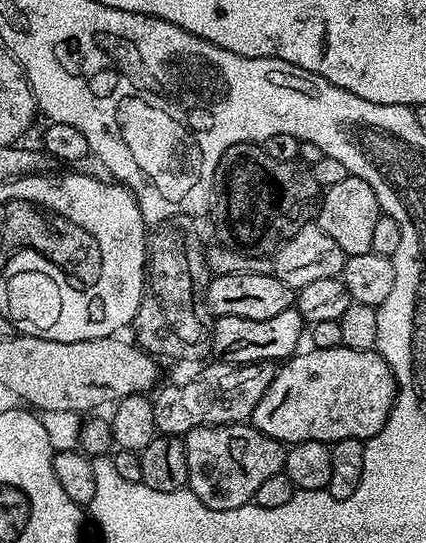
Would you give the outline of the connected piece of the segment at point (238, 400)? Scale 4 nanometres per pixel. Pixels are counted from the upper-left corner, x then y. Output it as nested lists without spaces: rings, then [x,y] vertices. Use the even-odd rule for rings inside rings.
[[[219,360],[200,370],[181,390],[168,386],[153,401],[154,424],[161,434],[183,436],[199,426],[231,426],[249,421],[274,380],[275,361],[229,364]]]

